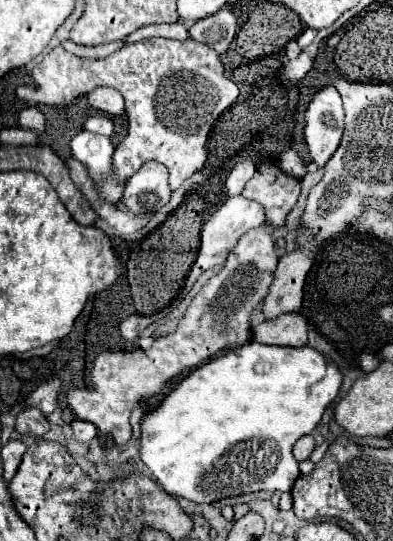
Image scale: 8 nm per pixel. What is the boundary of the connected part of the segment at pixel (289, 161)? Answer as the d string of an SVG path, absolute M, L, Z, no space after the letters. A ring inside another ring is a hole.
M288 149L288 151L284 151L284 153L280 155L280 167L282 167L286 173L298 177L298 179L302 179L302 177L308 173L304 161L302 161L302 159L298 157L298 153L292 151L292 149Z

